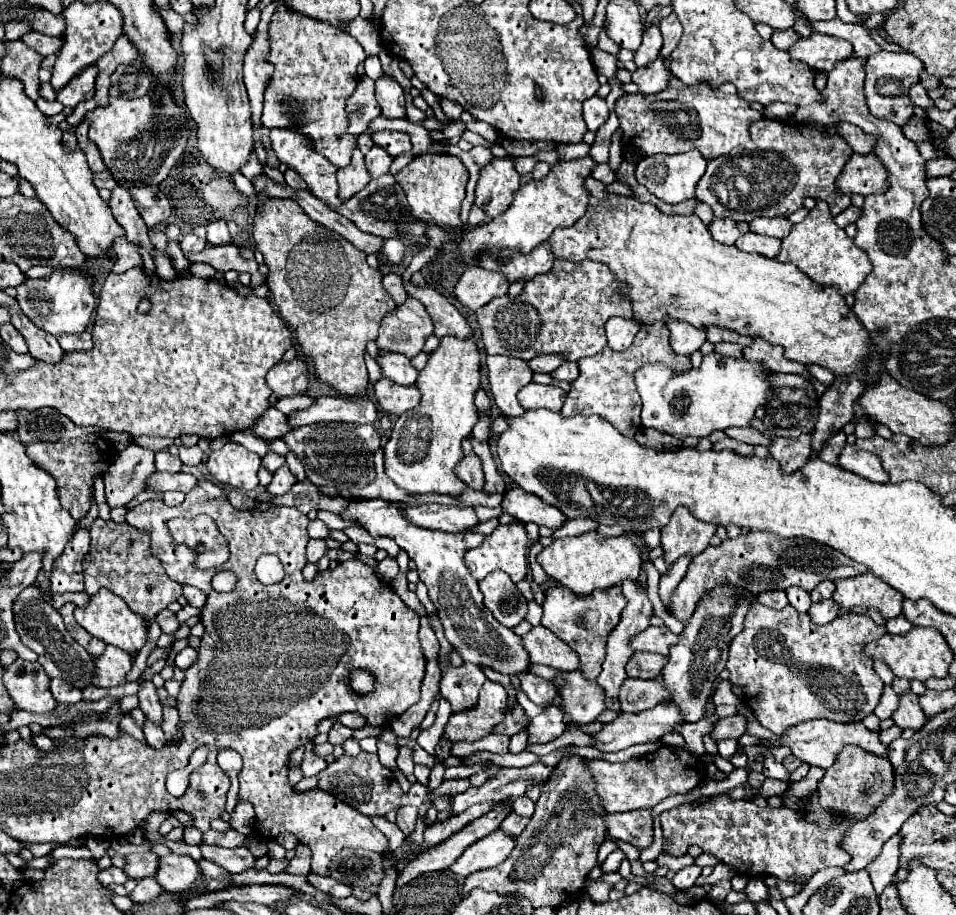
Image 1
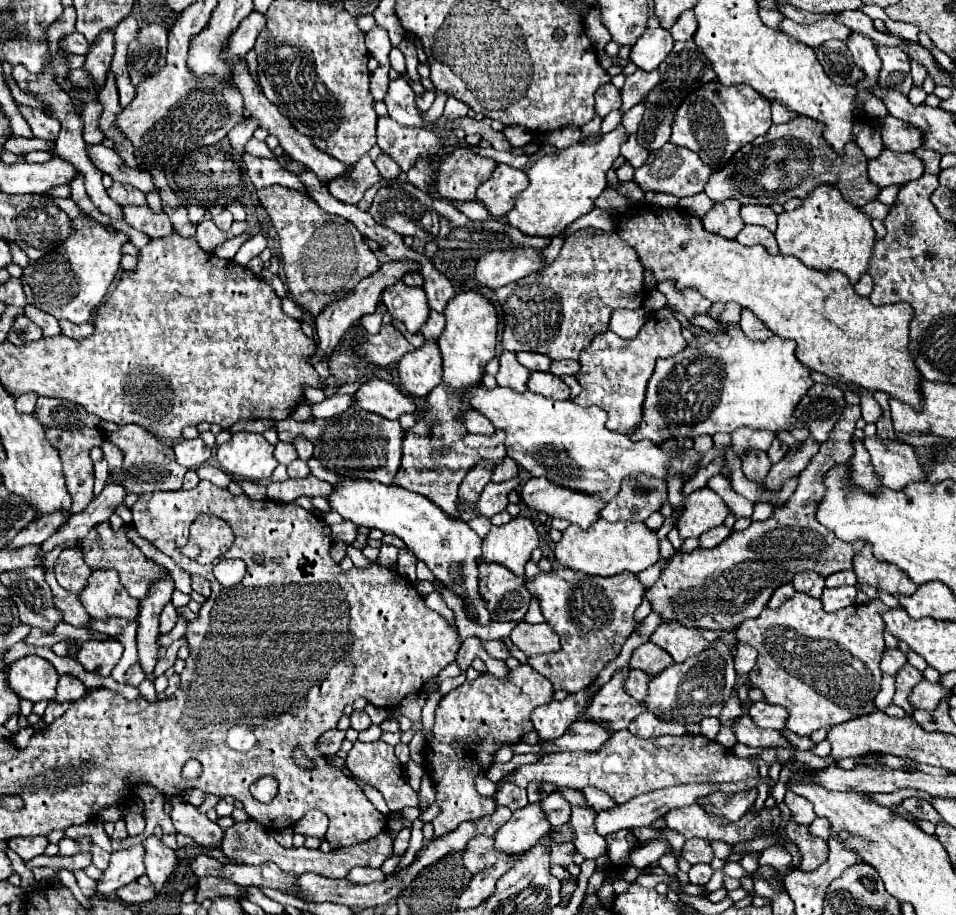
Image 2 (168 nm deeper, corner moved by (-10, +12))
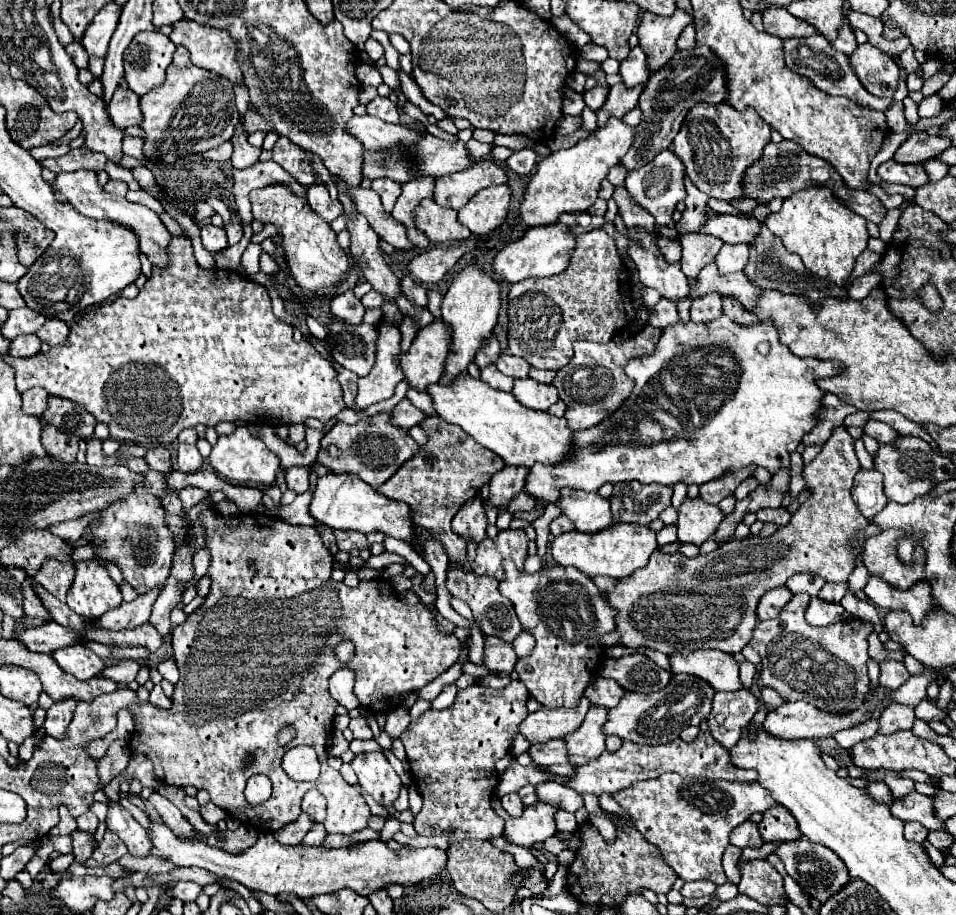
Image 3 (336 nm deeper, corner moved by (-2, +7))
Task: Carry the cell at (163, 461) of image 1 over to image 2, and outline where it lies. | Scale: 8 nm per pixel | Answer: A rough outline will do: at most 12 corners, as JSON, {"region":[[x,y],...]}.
{"region":[[200,438],[174,446],[178,464],[196,470],[212,456]]}

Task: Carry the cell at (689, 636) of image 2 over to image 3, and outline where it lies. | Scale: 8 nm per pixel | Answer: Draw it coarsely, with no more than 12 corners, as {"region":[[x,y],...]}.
{"region":[[680,651],[674,673],[716,691],[740,691],[740,665],[720,651]]}

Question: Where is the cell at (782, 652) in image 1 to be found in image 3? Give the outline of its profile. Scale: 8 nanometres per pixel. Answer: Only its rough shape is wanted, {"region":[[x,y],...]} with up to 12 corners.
{"region":[[798,593],[756,625],[760,679],[830,713],[870,697],[872,623],[816,629]]}

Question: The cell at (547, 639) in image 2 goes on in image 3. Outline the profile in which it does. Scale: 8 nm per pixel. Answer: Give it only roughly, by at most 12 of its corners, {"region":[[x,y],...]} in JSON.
{"region":[[488,635],[484,667],[512,673],[514,647]]}

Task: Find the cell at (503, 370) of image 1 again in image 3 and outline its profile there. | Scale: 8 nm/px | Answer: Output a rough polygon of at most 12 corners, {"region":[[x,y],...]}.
{"region":[[494,365],[480,369],[482,381],[492,389],[512,391],[514,379]]}

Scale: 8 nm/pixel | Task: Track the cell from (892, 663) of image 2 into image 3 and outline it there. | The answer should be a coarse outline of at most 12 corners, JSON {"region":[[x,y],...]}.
{"region":[[874,631],[868,635],[870,657],[902,661],[906,655],[900,651],[886,651]]}

